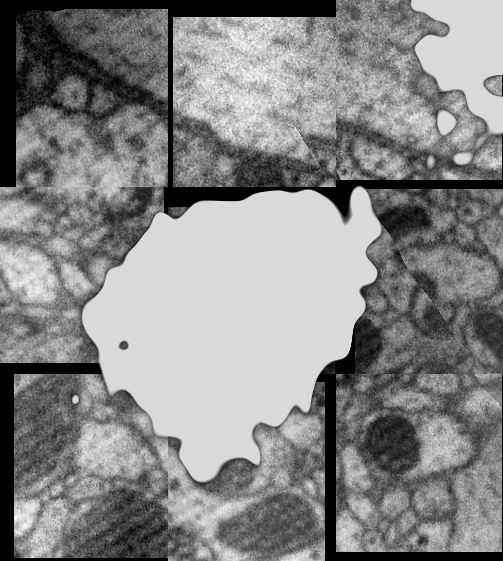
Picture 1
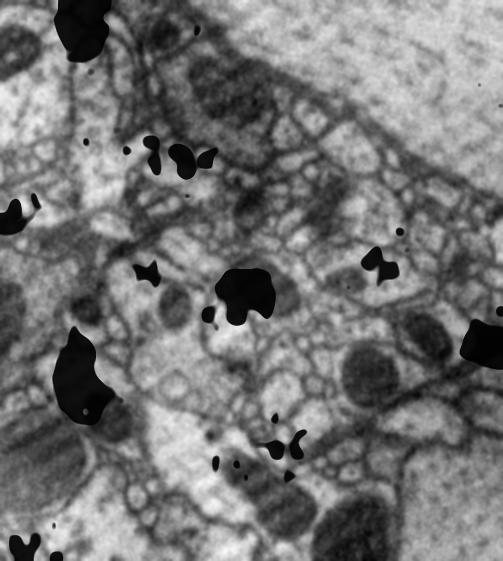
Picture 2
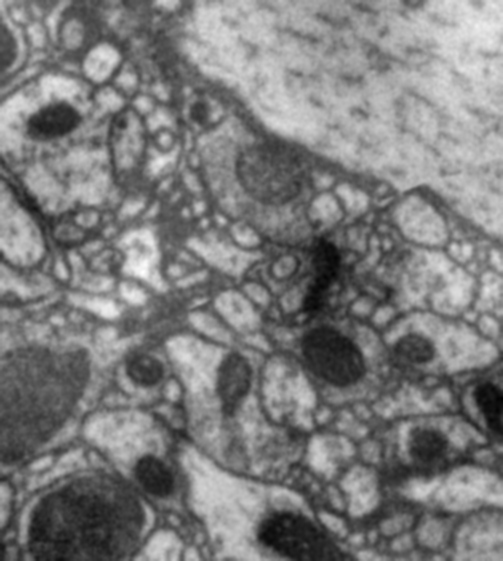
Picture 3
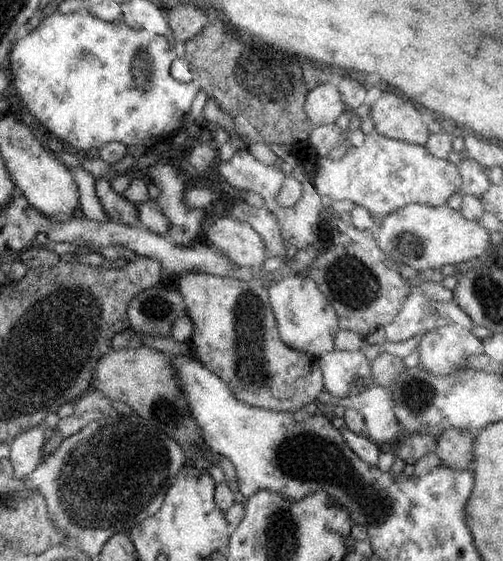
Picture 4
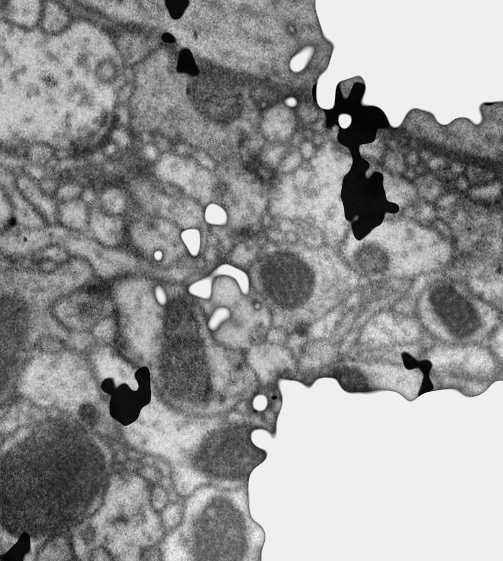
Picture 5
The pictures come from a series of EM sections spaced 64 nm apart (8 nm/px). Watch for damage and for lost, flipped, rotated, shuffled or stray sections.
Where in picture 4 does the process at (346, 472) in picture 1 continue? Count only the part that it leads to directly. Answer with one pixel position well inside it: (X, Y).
(375, 403)

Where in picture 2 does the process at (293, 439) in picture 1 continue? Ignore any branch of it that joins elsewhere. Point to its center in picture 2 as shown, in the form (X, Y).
(278, 395)

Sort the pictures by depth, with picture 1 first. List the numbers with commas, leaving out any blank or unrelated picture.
1, 5, 4, 3, 2

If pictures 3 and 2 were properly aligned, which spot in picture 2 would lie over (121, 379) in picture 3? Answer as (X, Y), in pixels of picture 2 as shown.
(61, 317)

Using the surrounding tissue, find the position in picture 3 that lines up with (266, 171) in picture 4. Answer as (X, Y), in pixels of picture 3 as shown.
(239, 250)

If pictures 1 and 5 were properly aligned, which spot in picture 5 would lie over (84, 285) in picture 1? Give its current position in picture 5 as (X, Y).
(44, 224)

